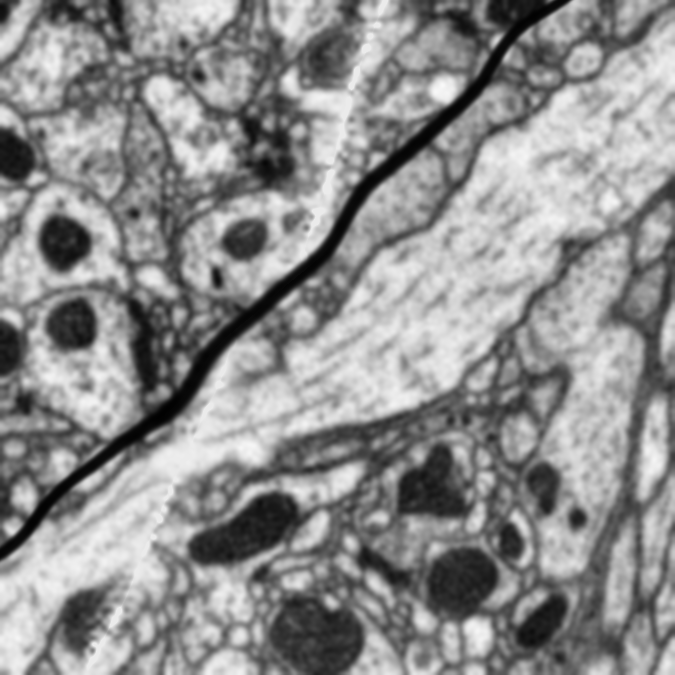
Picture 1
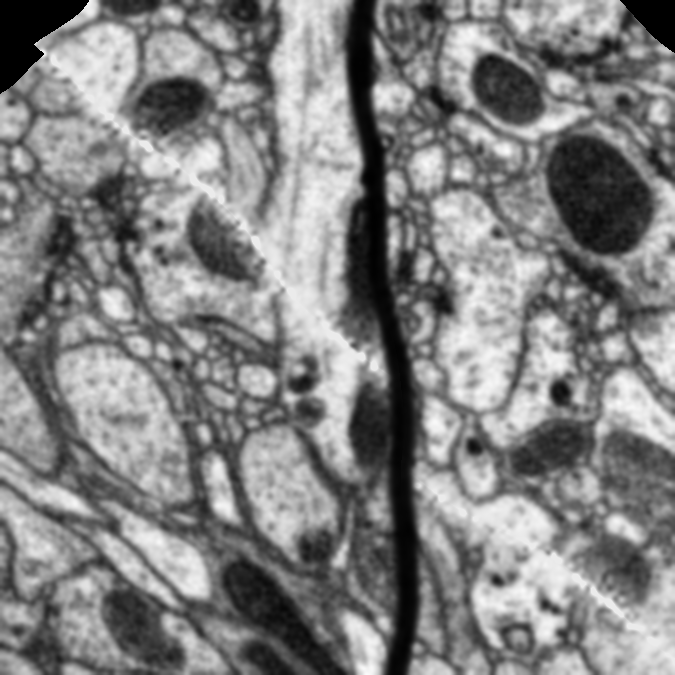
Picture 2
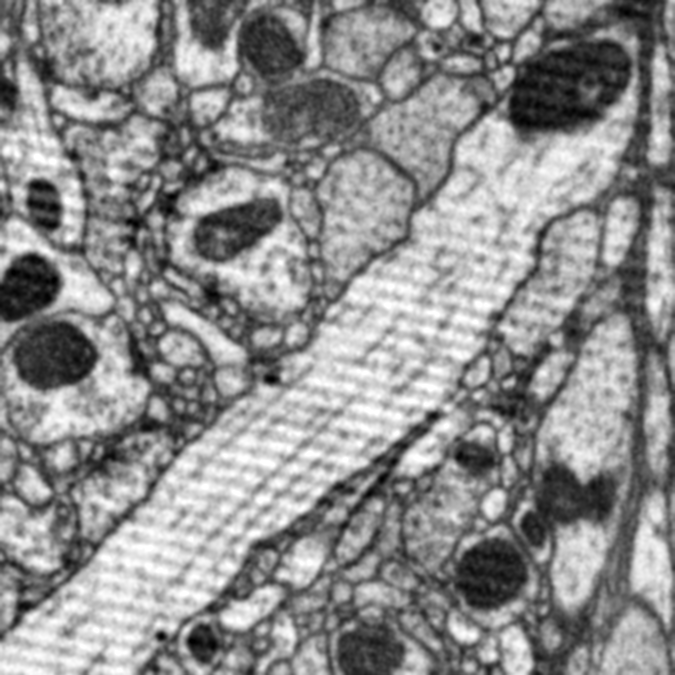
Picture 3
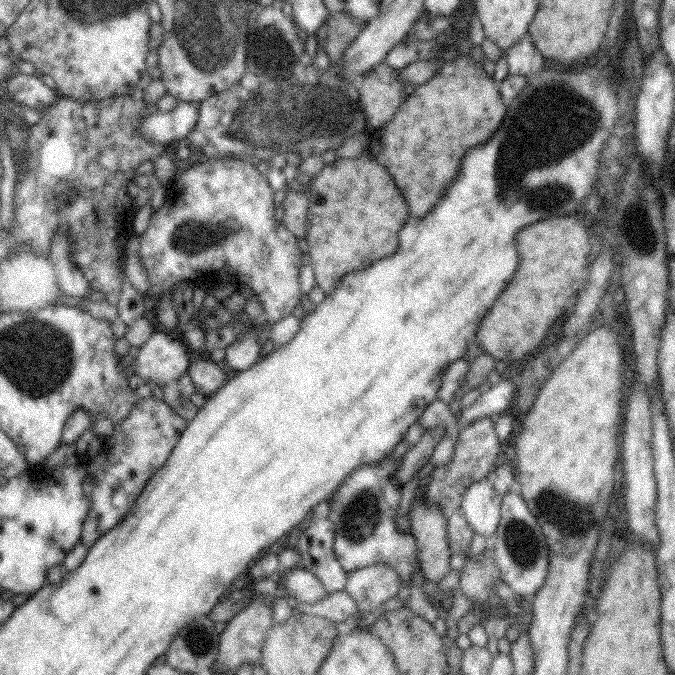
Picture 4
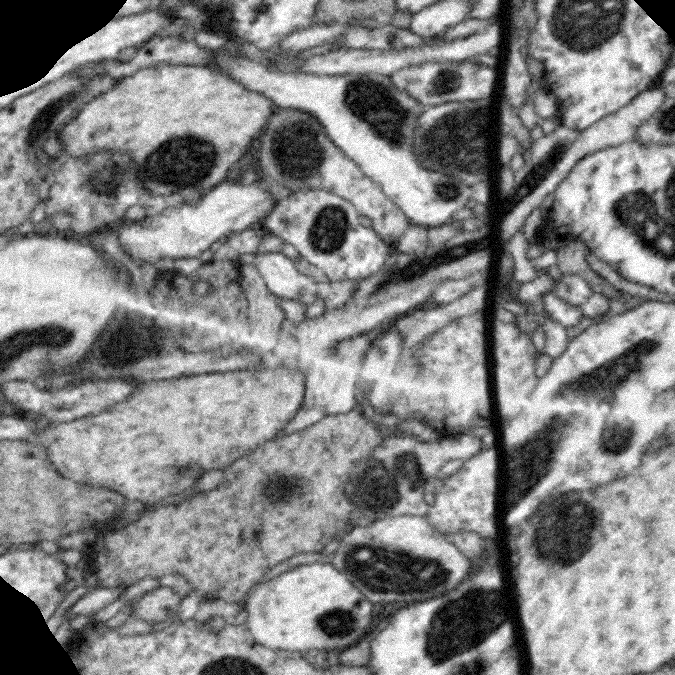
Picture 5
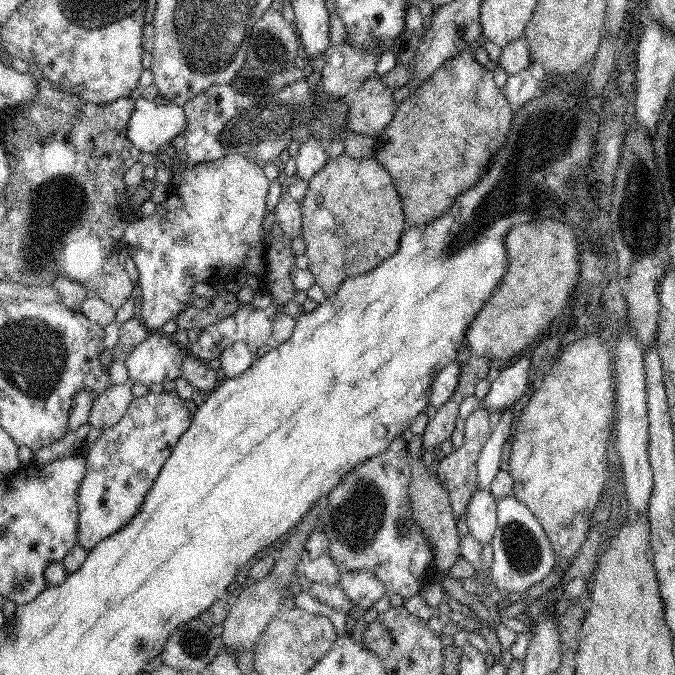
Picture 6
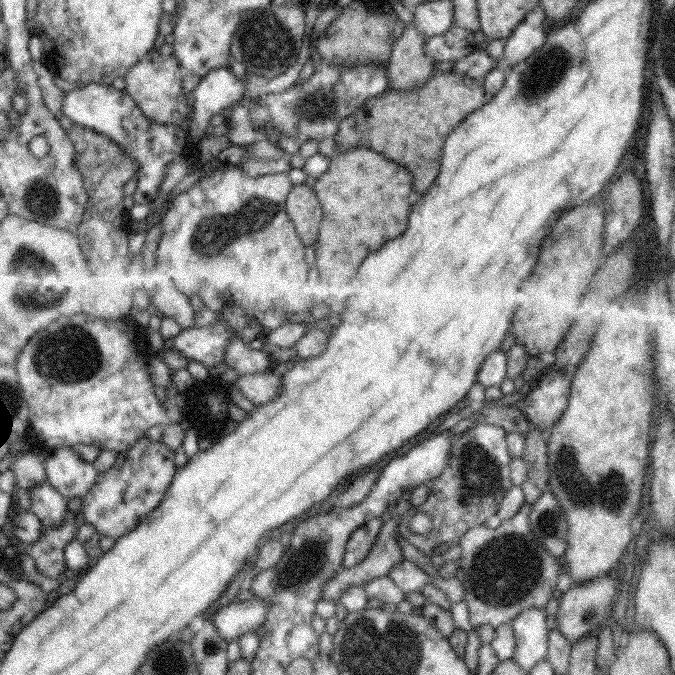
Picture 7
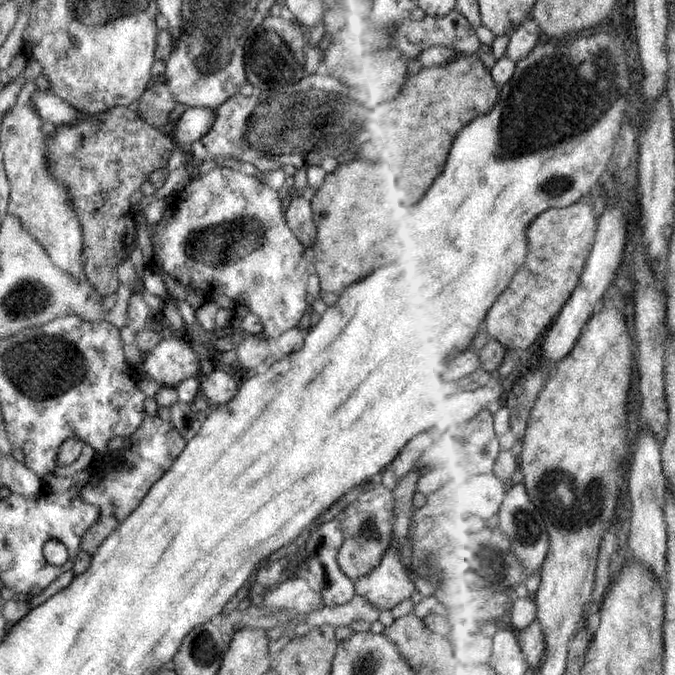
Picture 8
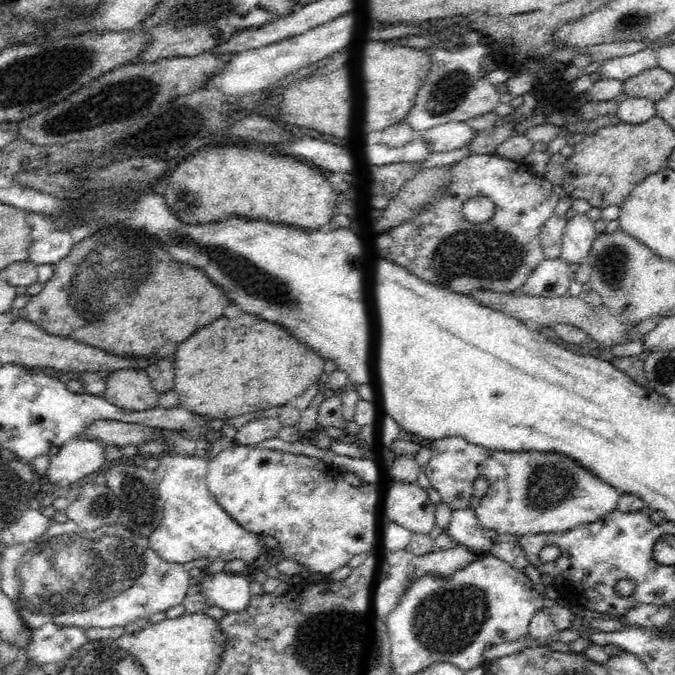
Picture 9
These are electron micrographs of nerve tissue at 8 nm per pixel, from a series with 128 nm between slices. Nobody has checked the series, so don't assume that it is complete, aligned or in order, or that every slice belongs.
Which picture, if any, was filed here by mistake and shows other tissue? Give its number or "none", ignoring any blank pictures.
5

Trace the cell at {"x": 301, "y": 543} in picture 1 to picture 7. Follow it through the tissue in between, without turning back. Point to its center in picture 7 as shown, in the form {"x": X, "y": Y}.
{"x": 363, "y": 538}

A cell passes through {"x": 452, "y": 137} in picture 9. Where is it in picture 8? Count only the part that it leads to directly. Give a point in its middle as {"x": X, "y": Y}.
{"x": 482, "y": 495}

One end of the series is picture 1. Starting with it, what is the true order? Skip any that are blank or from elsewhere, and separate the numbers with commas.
1, 7, 3, 8, 4, 6, 9, 2

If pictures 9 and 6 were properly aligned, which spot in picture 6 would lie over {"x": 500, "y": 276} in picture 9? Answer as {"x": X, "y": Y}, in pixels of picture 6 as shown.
{"x": 334, "y": 523}

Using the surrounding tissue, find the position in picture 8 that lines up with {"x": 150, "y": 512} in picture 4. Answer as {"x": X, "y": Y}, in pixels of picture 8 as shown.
{"x": 151, "y": 522}

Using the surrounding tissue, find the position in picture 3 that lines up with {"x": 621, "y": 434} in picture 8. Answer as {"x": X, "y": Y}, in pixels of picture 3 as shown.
{"x": 622, "y": 444}

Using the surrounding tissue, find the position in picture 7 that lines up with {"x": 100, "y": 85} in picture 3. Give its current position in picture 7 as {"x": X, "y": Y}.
{"x": 93, "y": 85}

